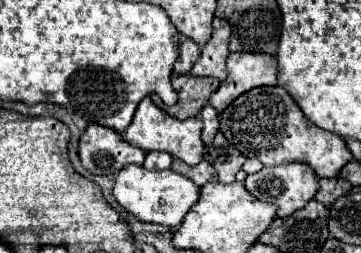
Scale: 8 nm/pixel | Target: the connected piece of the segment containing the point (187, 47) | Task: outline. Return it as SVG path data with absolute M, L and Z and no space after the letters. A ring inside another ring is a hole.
M181 39L181 45L179 45L179 57L175 61L175 73L177 75L183 75L183 73L189 73L193 63L197 61L201 49L197 43L193 43L191 39Z

